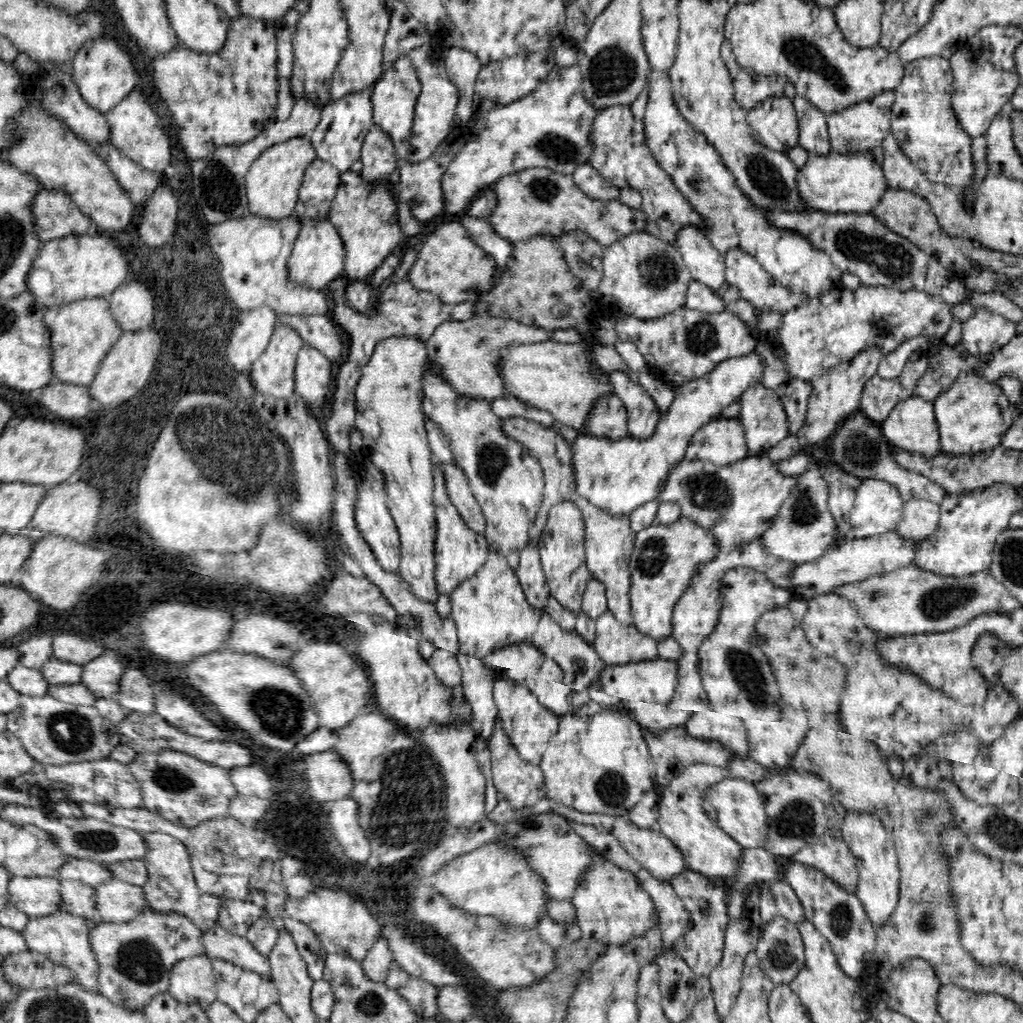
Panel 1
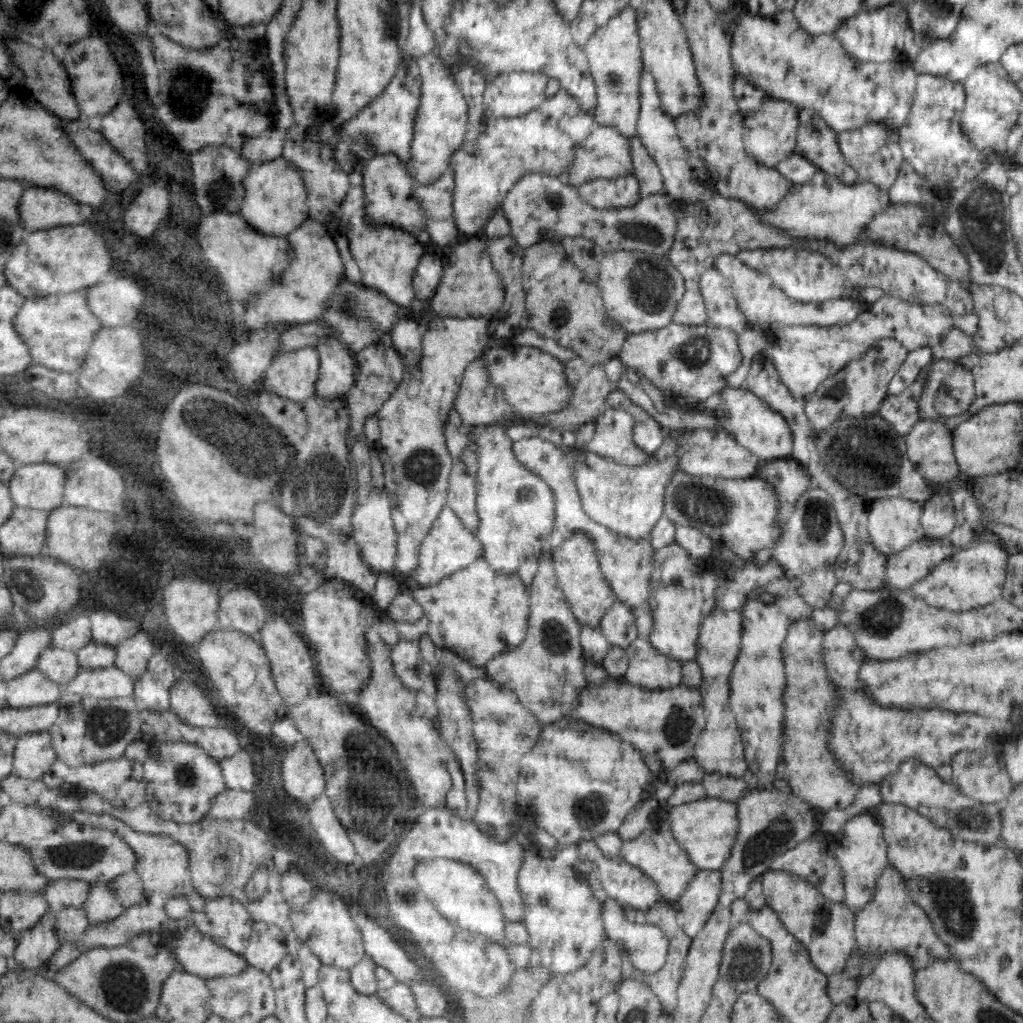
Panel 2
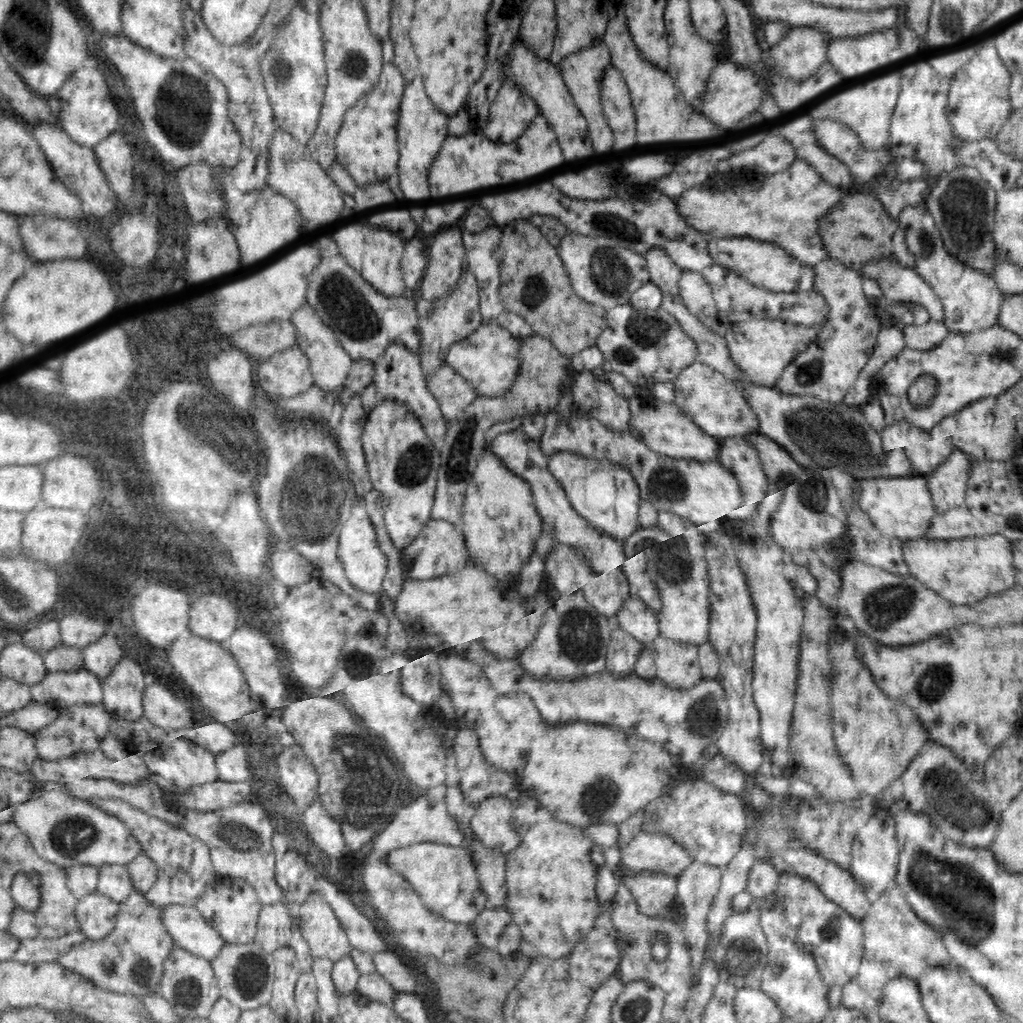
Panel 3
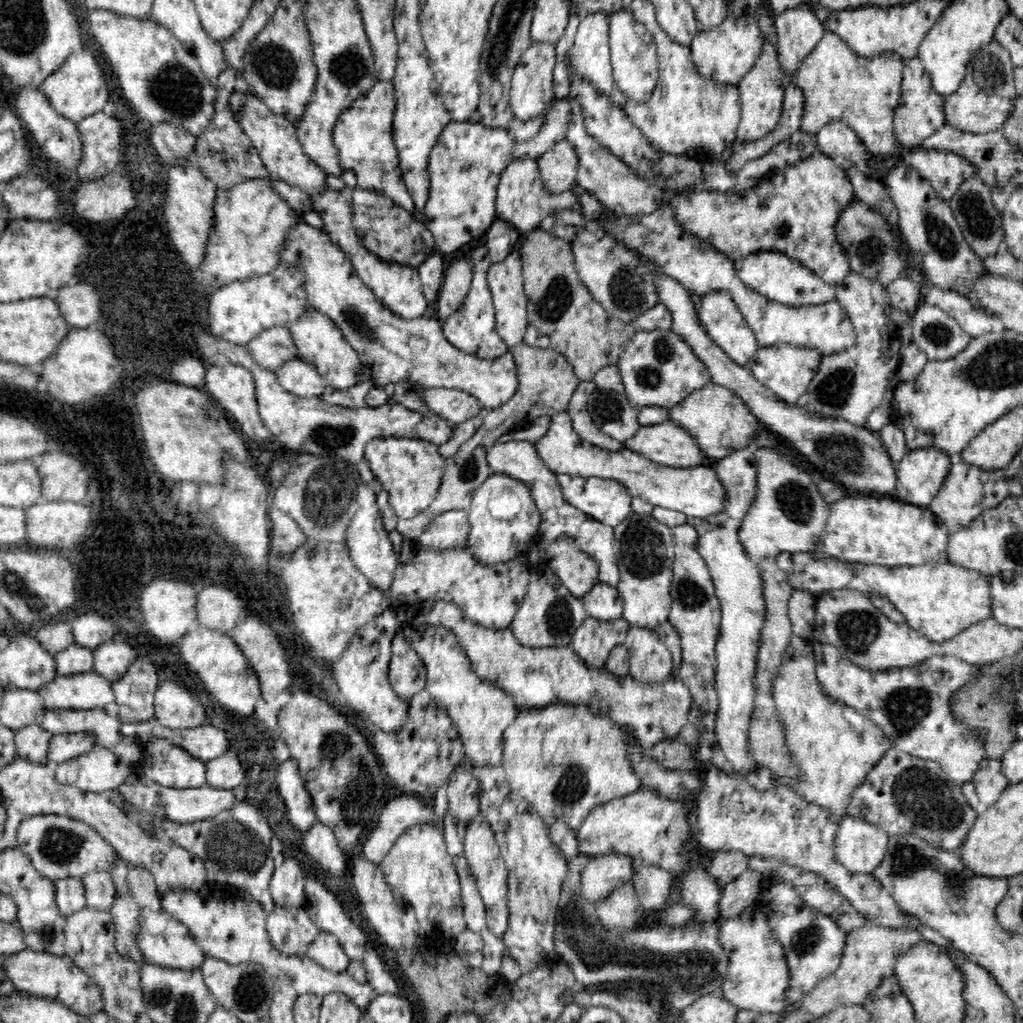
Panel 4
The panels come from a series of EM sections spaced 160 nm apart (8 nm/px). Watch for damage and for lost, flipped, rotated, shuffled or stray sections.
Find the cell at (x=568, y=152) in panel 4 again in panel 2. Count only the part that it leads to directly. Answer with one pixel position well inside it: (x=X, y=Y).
(x=606, y=154)

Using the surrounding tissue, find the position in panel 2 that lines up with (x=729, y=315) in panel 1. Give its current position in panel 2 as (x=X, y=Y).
(x=731, y=327)

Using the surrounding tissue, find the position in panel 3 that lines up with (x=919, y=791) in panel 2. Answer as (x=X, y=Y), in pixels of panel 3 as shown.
(x=939, y=785)

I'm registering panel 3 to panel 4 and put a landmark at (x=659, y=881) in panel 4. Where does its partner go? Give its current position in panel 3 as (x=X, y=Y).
(x=694, y=869)

